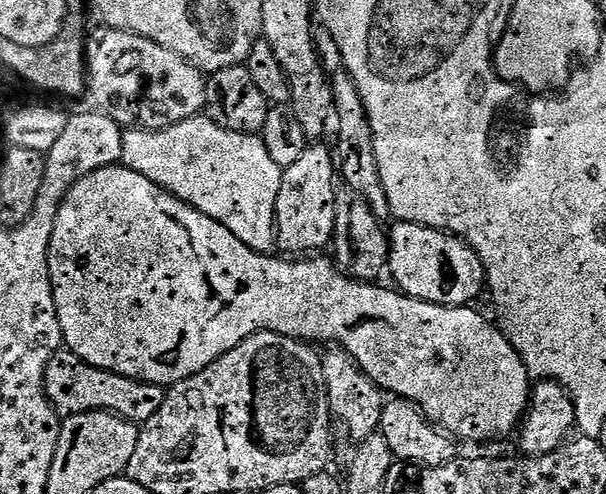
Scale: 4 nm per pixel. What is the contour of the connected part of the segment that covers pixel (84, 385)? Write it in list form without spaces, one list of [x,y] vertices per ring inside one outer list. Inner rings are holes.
[[[69,351],[54,354],[46,372],[46,394],[59,418],[71,417],[73,413],[114,413],[125,421],[141,427],[146,424],[164,403],[167,390],[161,385],[137,381],[112,371],[104,371]]]

